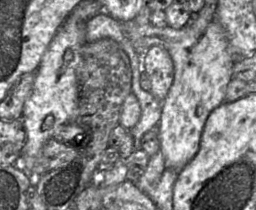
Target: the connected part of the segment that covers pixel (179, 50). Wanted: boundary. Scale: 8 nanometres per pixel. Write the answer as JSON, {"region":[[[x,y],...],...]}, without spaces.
{"region":[[[134,19],[121,23],[140,57],[141,75],[146,72],[144,56],[154,45],[167,49],[173,60],[174,81],[163,101],[158,138],[165,167],[179,172],[199,151],[202,132],[210,113],[226,101],[226,89],[233,78],[234,65],[229,53],[226,33],[216,20],[208,25],[200,37],[195,37],[188,27],[175,29],[169,25],[162,28],[152,24],[139,25]]]}

